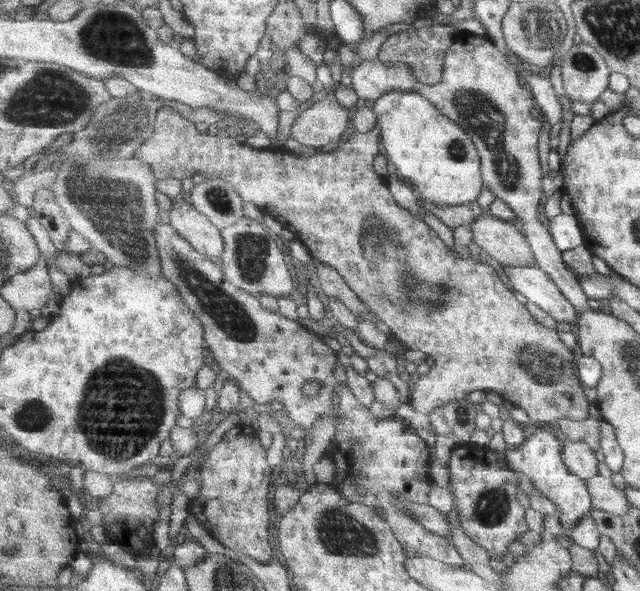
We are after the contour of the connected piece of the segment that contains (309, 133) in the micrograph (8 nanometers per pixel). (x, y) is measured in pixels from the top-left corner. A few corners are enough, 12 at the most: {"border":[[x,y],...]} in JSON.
{"border":[[335,92],[317,97],[291,137],[319,149],[340,145],[348,109]]}

